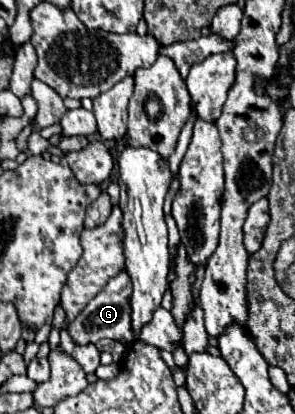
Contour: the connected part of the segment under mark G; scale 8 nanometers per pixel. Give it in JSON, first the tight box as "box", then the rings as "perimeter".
{"box":[68,271,136,345],"perimeter":[[[120,271],[118,275],[114,275],[106,287],[102,289],[102,293],[98,293],[88,305],[86,309],[72,321],[68,323],[68,331],[72,335],[72,339],[76,339],[76,343],[96,343],[102,337],[110,337],[120,341],[122,345],[130,345],[136,339],[136,333],[132,331],[132,307],[130,307],[130,293],[132,293],[132,279],[126,271]]]}

